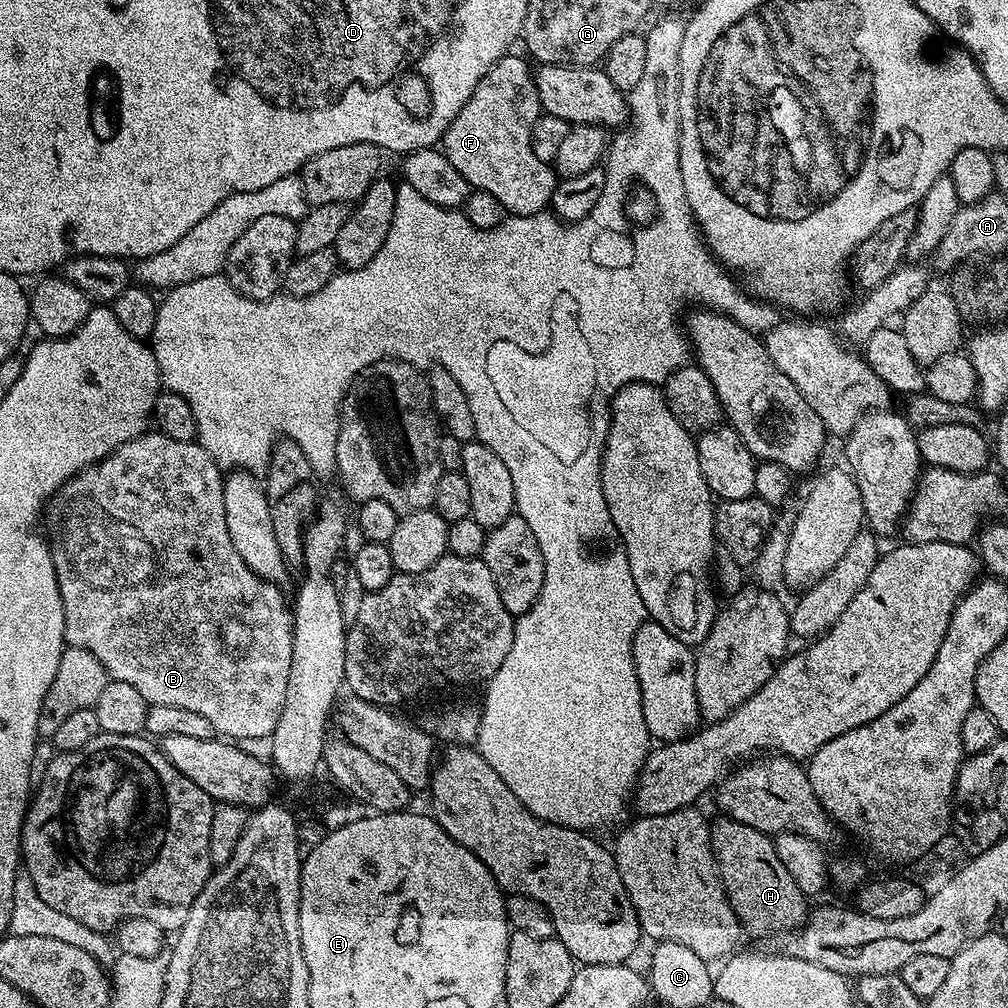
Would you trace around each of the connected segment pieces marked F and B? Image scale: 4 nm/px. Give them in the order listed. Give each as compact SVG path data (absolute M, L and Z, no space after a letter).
M515 54L504 56L485 74L482 82L474 86L474 94L470 94L466 106L458 110L454 122L450 122L450 126L443 134L442 151L445 158L454 166L454 170L458 170L462 178L466 178L469 189L494 194L494 198L502 202L505 213L514 216L533 216L551 205L558 177L555 167L549 161L543 160L541 164L536 164L536 155L532 149L532 127L541 116L542 109L533 65L523 55L521 56Z
M149 430L142 433L138 438L118 446L118 450L114 450L106 458L102 458L99 464L91 464L89 468L83 468L77 476L72 476L68 479L54 493L52 499L48 501L46 505L46 524L47 520L46 539L48 547L52 549L52 561L56 567L56 577L62 594L64 643L67 647L90 650L90 654L94 654L94 658L98 658L98 662L102 662L102 666L108 671L111 679L130 682L130 686L134 686L134 690L138 690L138 694L142 694L142 698L146 698L146 702L150 706L154 704L158 706L182 706L182 710L194 710L194 714L202 714L202 718L208 719L210 726L214 726L216 733L229 741L238 742L242 738L271 736L274 726L278 726L278 718L282 714L282 702L286 702L286 681L290 678L290 658L292 657L292 614L289 605L284 605L283 594L276 589L279 587L273 581L264 580L258 574L254 574L254 570L250 570L250 566L246 566L246 562L242 562L242 554L238 554L238 550L234 550L234 542L230 542L230 530L226 530L226 506L224 505L224 476L222 475L222 469L214 462L214 458L210 458L210 454L206 454L206 450L199 442L190 440L178 442L174 438L162 434L159 430Z

